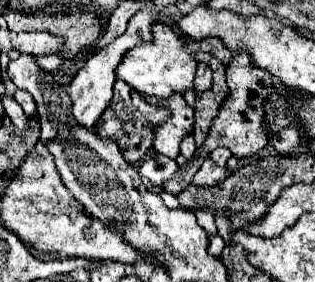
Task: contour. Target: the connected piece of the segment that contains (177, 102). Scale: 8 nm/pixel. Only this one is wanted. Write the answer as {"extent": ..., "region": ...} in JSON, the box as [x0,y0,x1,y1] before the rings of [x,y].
{"extent":[145,94,195,158],"region":[[[173,94],[167,100],[155,100],[145,98],[149,104],[163,104],[167,108],[171,108],[171,116],[167,122],[153,126],[153,134],[155,134],[155,142],[153,148],[169,158],[177,158],[179,156],[179,144],[181,140],[193,132],[195,120],[193,120],[193,108],[185,102],[185,98],[181,94]]]}

